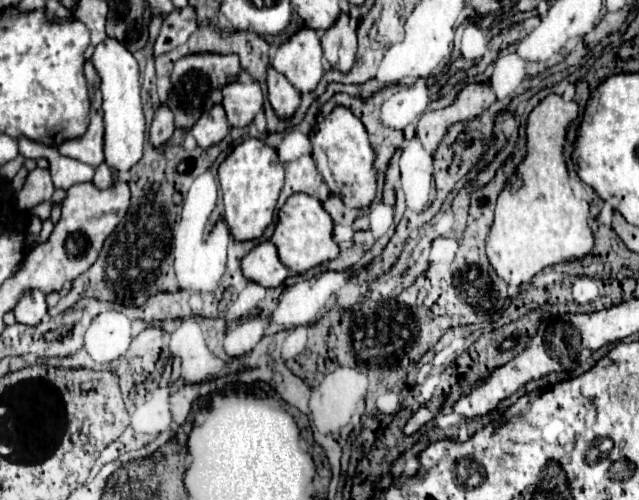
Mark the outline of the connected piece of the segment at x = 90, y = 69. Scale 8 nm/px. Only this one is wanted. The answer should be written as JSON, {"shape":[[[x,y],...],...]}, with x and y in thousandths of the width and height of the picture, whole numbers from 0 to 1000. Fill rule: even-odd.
{"shape":[[[144,124],[131,132],[138,188],[141,188],[141,244],[128,272],[103,280],[91,304],[106,316],[119,316],[141,332],[156,332],[163,324],[163,248],[160,248],[160,192],[156,192],[156,152],[150,148]]]}

